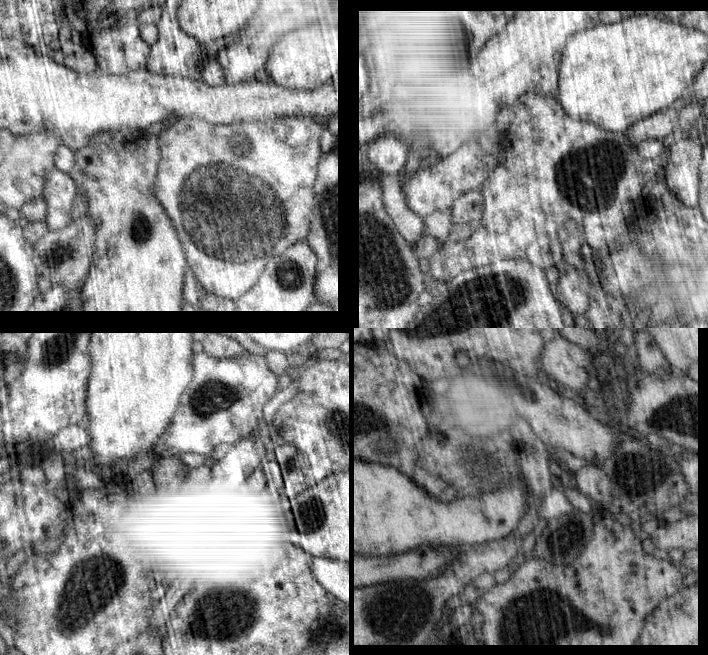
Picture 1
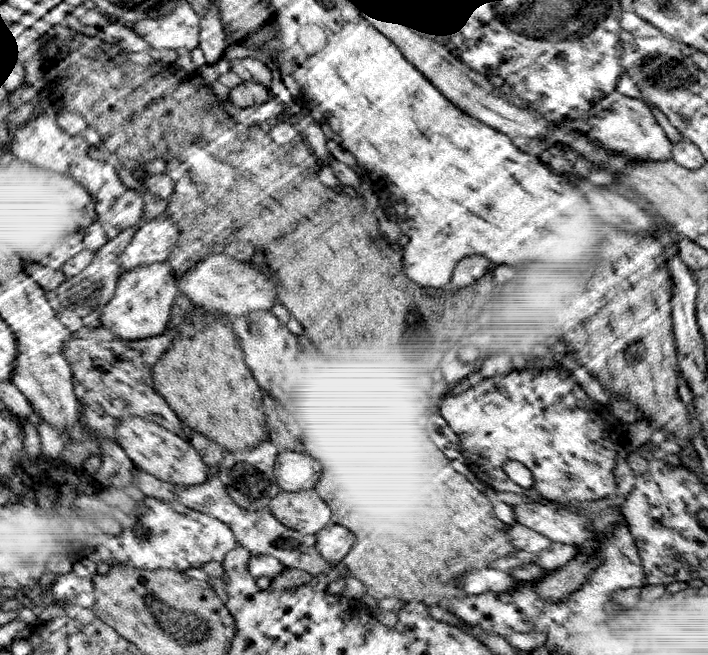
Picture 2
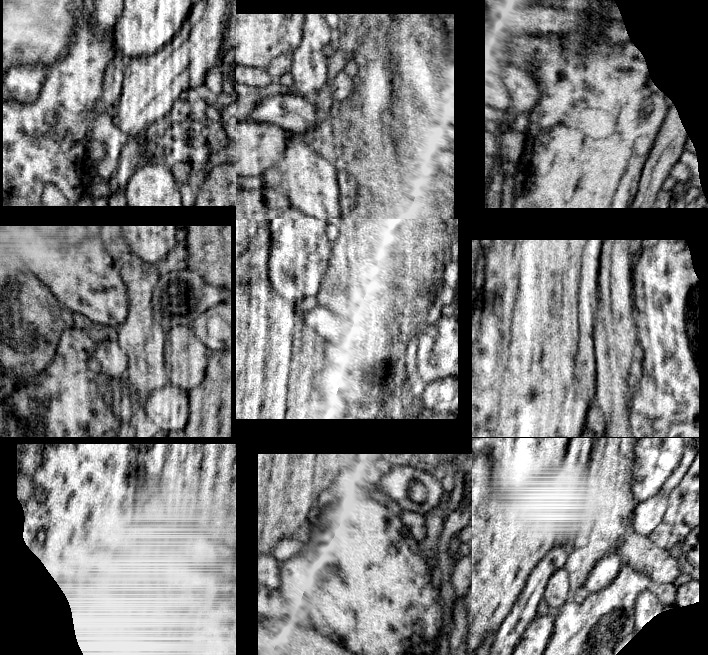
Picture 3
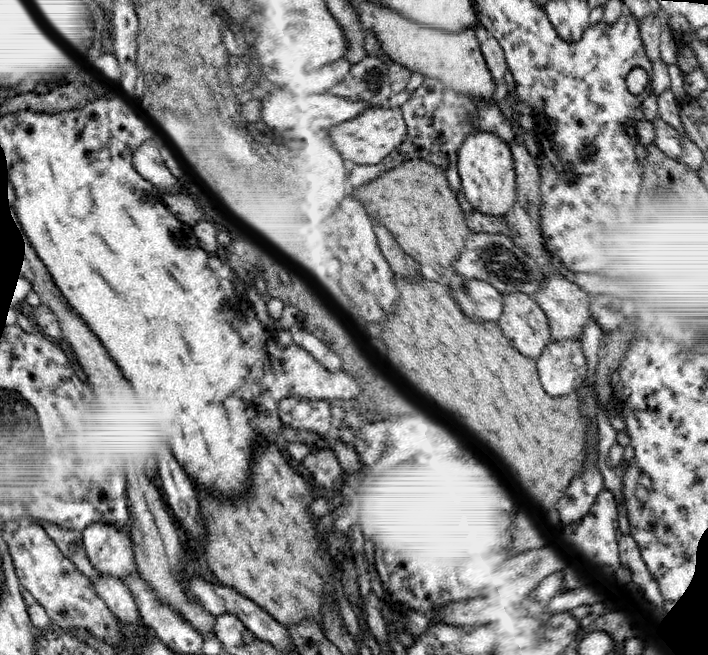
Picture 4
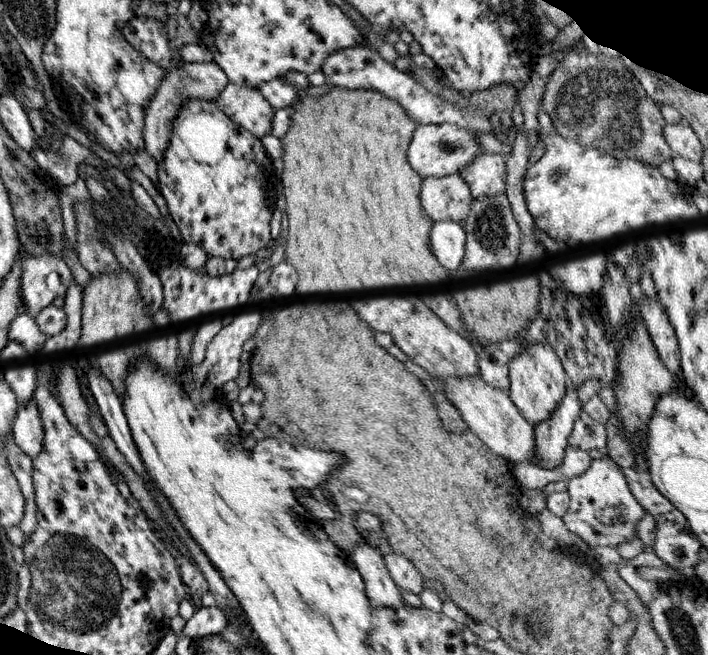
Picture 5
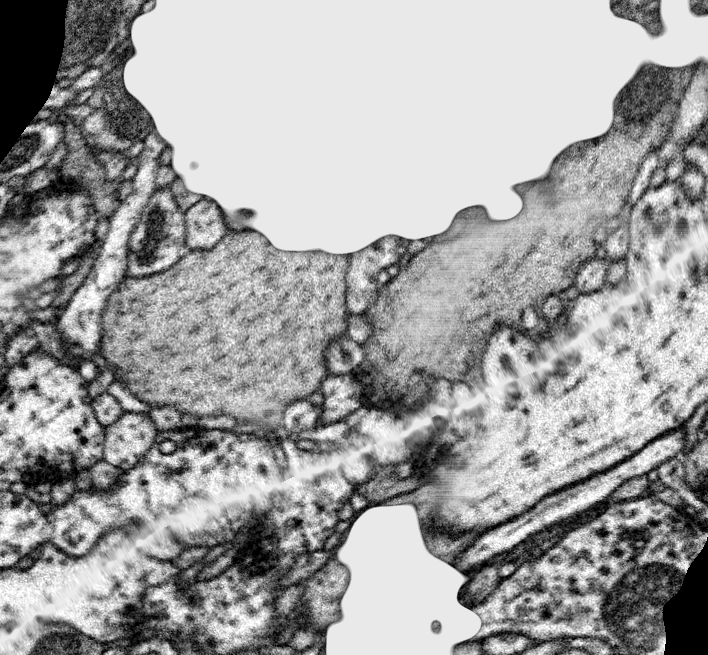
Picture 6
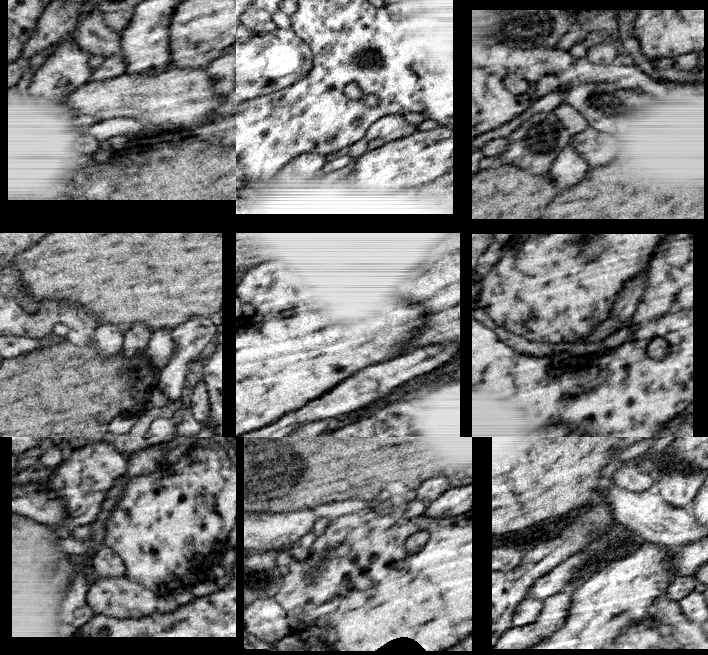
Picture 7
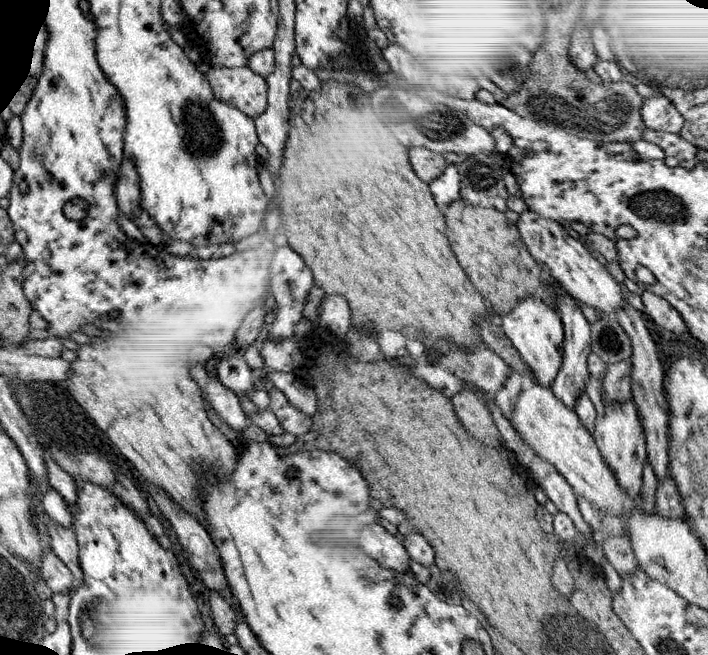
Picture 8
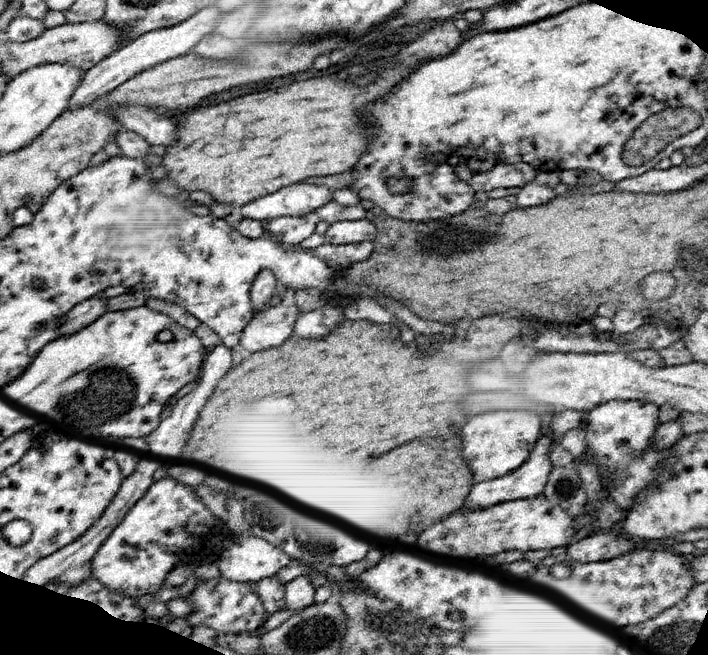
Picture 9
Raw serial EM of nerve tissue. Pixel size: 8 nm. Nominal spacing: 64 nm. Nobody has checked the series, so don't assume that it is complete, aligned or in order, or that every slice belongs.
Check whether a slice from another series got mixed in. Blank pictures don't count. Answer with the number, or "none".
1

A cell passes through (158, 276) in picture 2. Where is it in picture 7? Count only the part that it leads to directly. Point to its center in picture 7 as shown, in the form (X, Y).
(210, 22)

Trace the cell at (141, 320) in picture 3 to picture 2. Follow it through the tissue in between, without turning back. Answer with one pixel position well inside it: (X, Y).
(257, 532)

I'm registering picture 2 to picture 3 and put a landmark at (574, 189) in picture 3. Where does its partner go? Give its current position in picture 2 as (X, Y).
(361, 90)

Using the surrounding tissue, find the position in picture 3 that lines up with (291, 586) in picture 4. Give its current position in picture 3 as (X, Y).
(489, 582)

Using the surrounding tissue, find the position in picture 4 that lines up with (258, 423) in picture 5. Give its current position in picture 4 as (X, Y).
(270, 298)

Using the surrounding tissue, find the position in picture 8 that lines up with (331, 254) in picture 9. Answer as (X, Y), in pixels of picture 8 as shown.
(289, 383)

